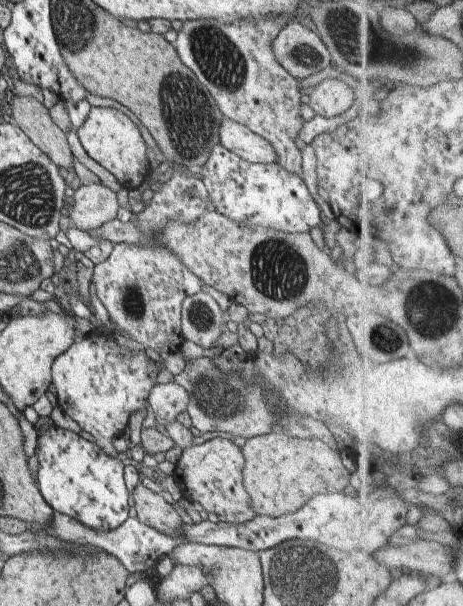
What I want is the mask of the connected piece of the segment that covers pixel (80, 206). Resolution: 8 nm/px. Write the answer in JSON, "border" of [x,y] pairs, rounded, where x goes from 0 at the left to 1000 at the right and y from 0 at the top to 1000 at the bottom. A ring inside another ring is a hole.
{"border":[[[194,302],[149,317],[140,355],[166,378],[197,383],[255,360],[257,343],[248,315],[220,302]]]}

